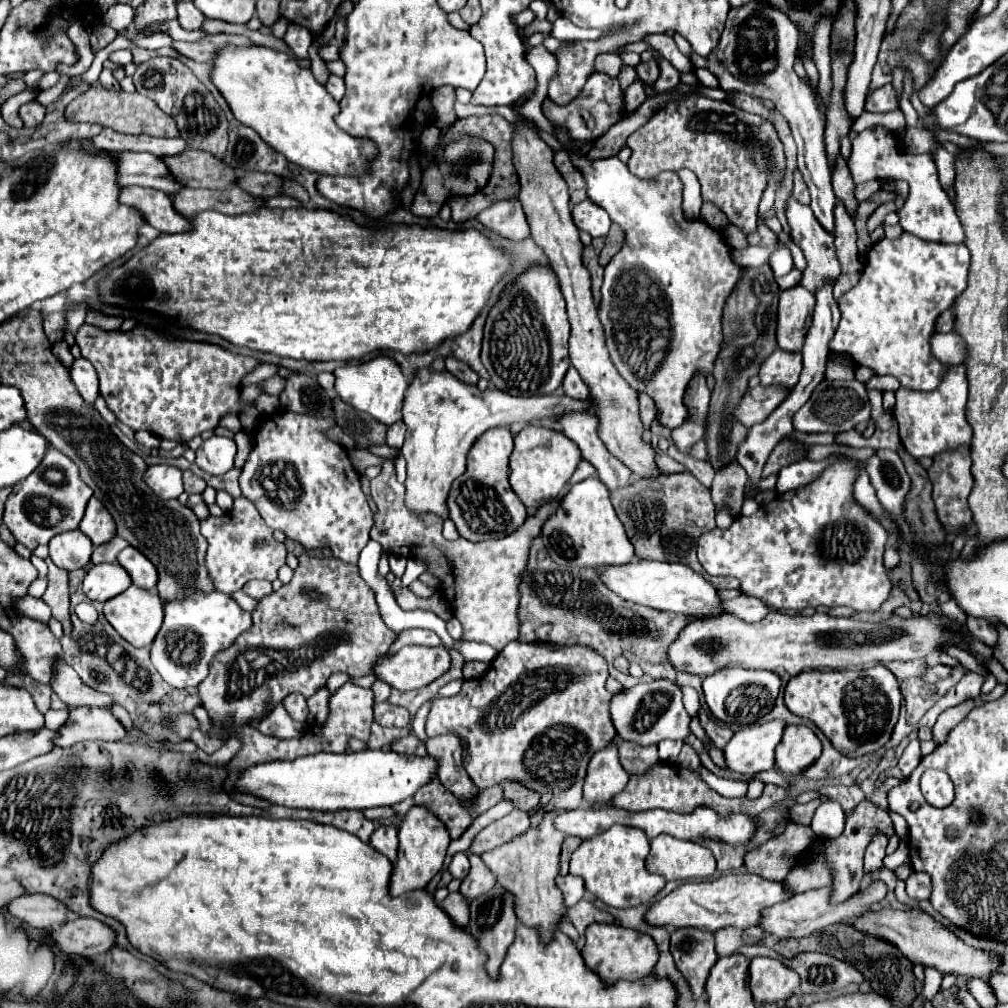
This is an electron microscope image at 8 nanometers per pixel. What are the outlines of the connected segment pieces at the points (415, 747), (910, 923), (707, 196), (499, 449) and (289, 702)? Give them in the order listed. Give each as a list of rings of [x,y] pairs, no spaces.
[[[413,735],[399,739],[395,745],[391,745],[391,749],[397,751],[397,753],[415,753],[417,757],[425,757],[427,755],[425,745],[419,739],[415,739]]]
[[[879,909],[879,911],[867,911],[859,915],[859,919],[851,921],[855,929],[861,933],[867,933],[871,937],[879,937],[881,941],[891,941],[901,953],[911,961],[919,963],[923,967],[935,967],[939,973],[959,973],[967,977],[979,977],[989,979],[989,975],[999,967],[999,961],[993,953],[977,951],[969,945],[965,945],[961,939],[957,939],[949,929],[933,921],[927,913],[921,909],[909,909],[909,911],[895,911],[895,909]]]
[[[683,95],[679,101],[669,103],[663,111],[655,113],[647,125],[637,129],[627,139],[627,147],[633,151],[627,167],[639,179],[651,181],[657,177],[657,173],[679,171],[679,167],[695,171],[701,183],[703,201],[717,205],[727,215],[729,223],[739,227],[743,233],[753,233],[757,229],[757,207],[767,187],[767,181],[771,177],[775,177],[775,181],[781,181],[785,173],[783,145],[777,137],[775,127],[769,121],[737,109],[731,103],[713,101],[701,95]]]
[[[505,427],[487,429],[471,447],[467,457],[467,471],[453,481],[447,497],[449,519],[455,523],[463,539],[473,543],[501,539],[525,523],[527,519],[525,505],[519,501],[507,479],[511,451],[513,435]]]
[[[291,693],[283,699],[283,707],[287,709],[287,713],[293,719],[307,719],[309,711],[307,711],[307,699],[299,697],[299,693]]]

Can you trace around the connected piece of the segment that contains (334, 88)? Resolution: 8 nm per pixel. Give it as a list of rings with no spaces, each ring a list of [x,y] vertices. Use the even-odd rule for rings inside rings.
[[[331,75],[325,83],[325,89],[331,93],[331,97],[335,101],[341,101],[341,97],[345,95],[345,83],[343,83],[343,77],[337,77],[337,75]]]

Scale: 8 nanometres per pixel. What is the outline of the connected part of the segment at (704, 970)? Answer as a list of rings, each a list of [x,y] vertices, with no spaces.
[[[675,929],[671,935],[671,955],[687,979],[693,997],[703,997],[705,981],[717,961],[713,935],[701,929]]]

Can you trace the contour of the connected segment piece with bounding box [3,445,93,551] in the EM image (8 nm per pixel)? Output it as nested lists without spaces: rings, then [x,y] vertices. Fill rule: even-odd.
[[[49,445],[39,469],[35,469],[29,479],[19,481],[19,485],[15,485],[7,497],[3,523],[11,529],[19,543],[33,551],[37,545],[49,543],[51,537],[77,529],[91,495],[93,491],[81,481],[77,465],[67,455]]]

